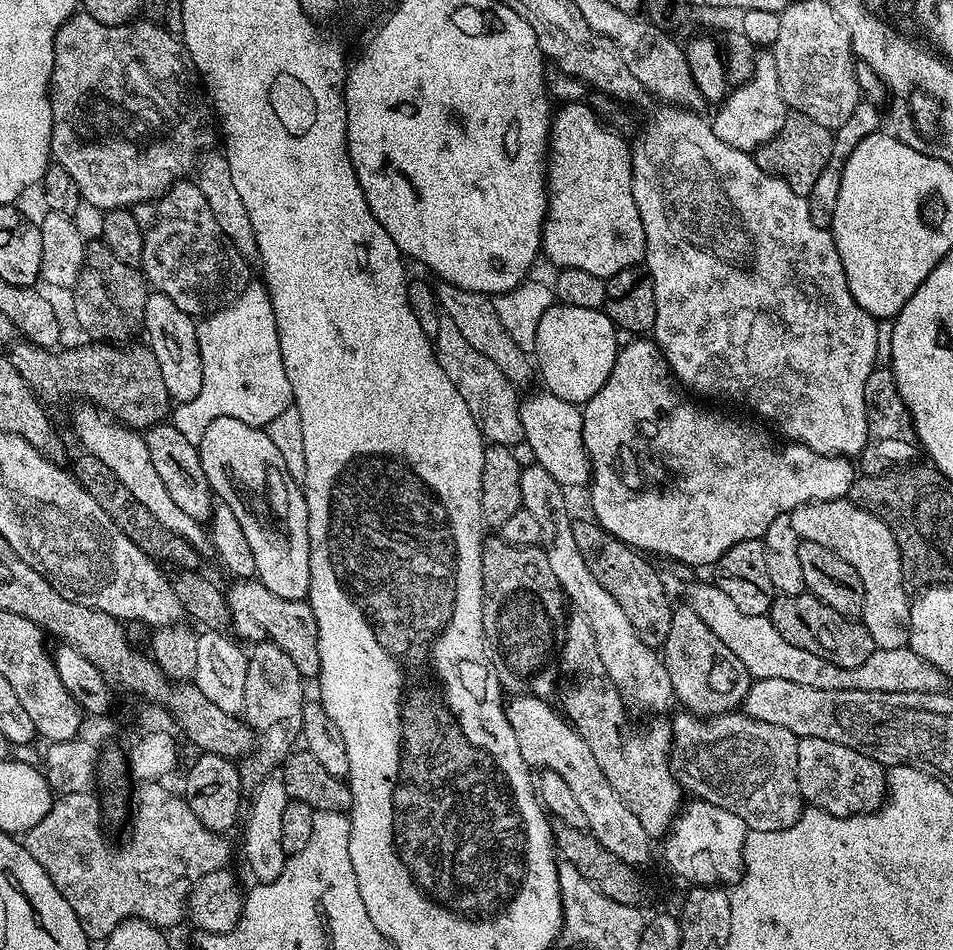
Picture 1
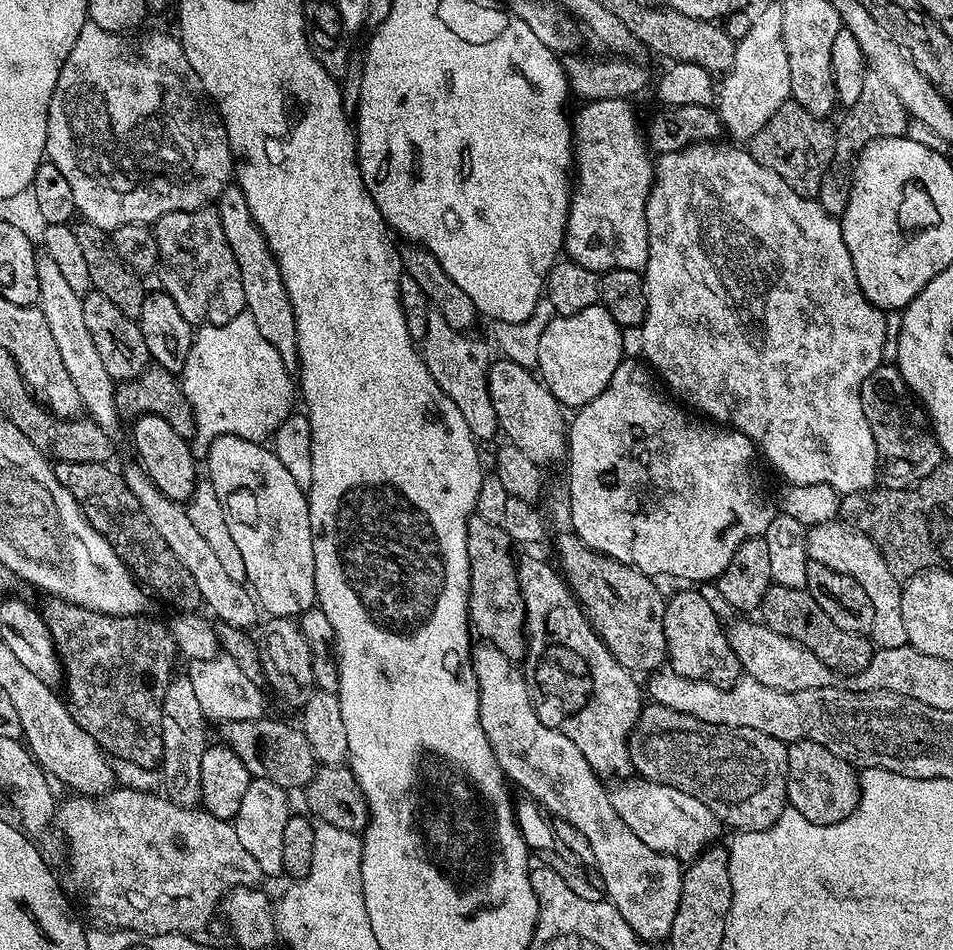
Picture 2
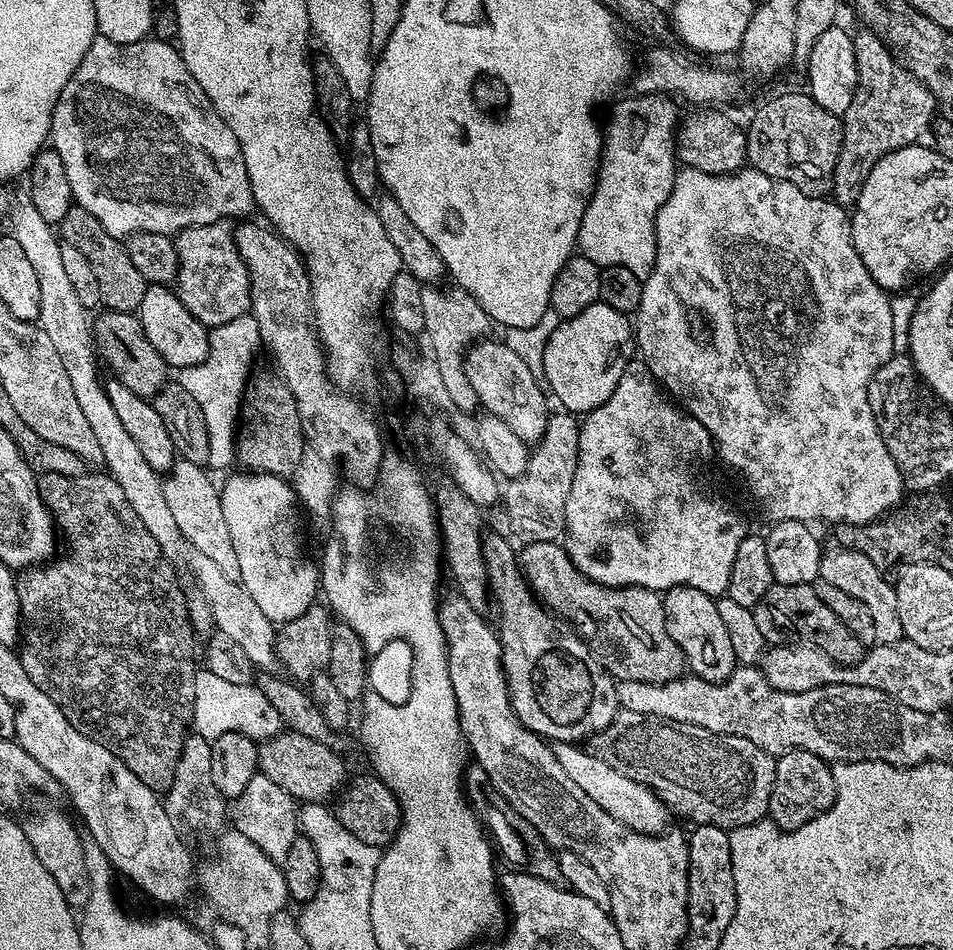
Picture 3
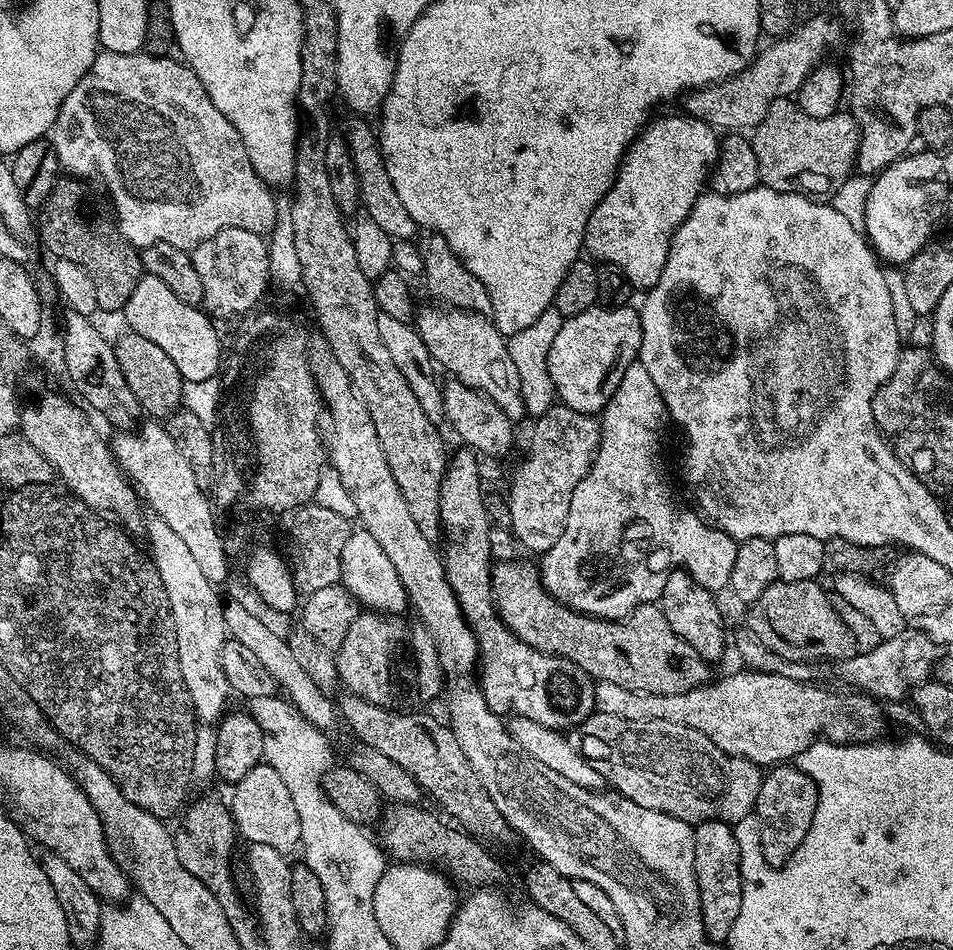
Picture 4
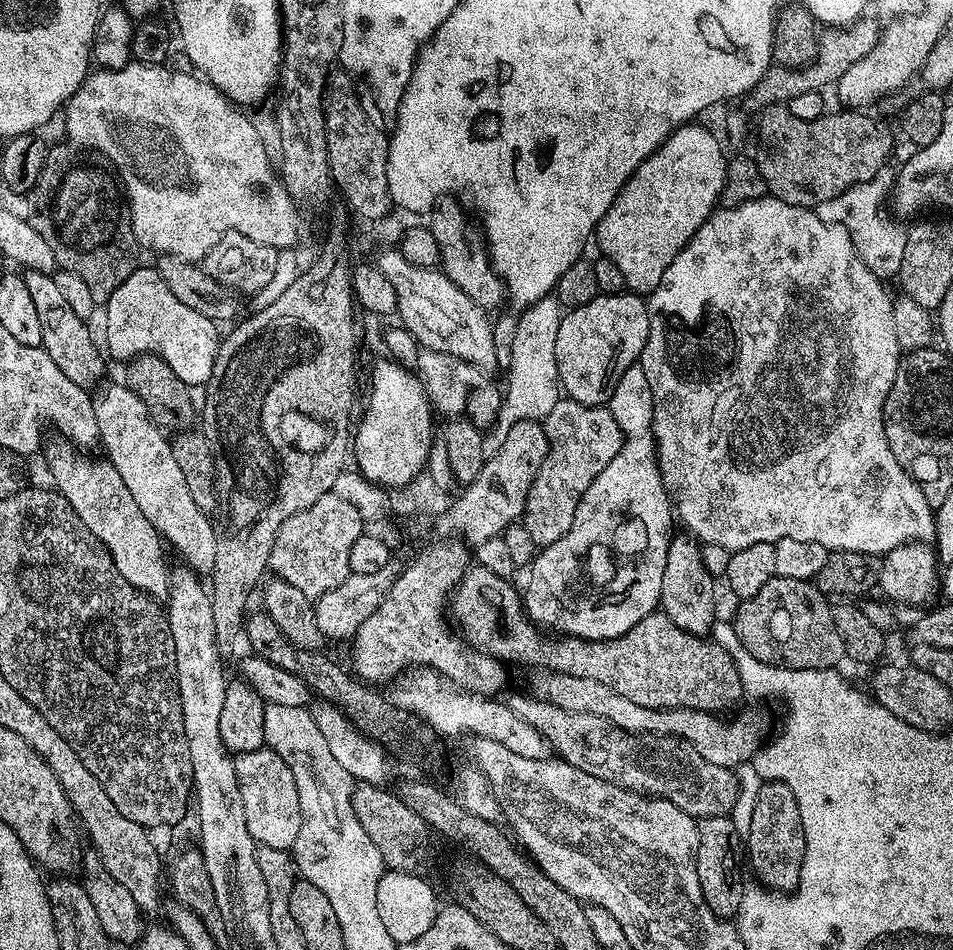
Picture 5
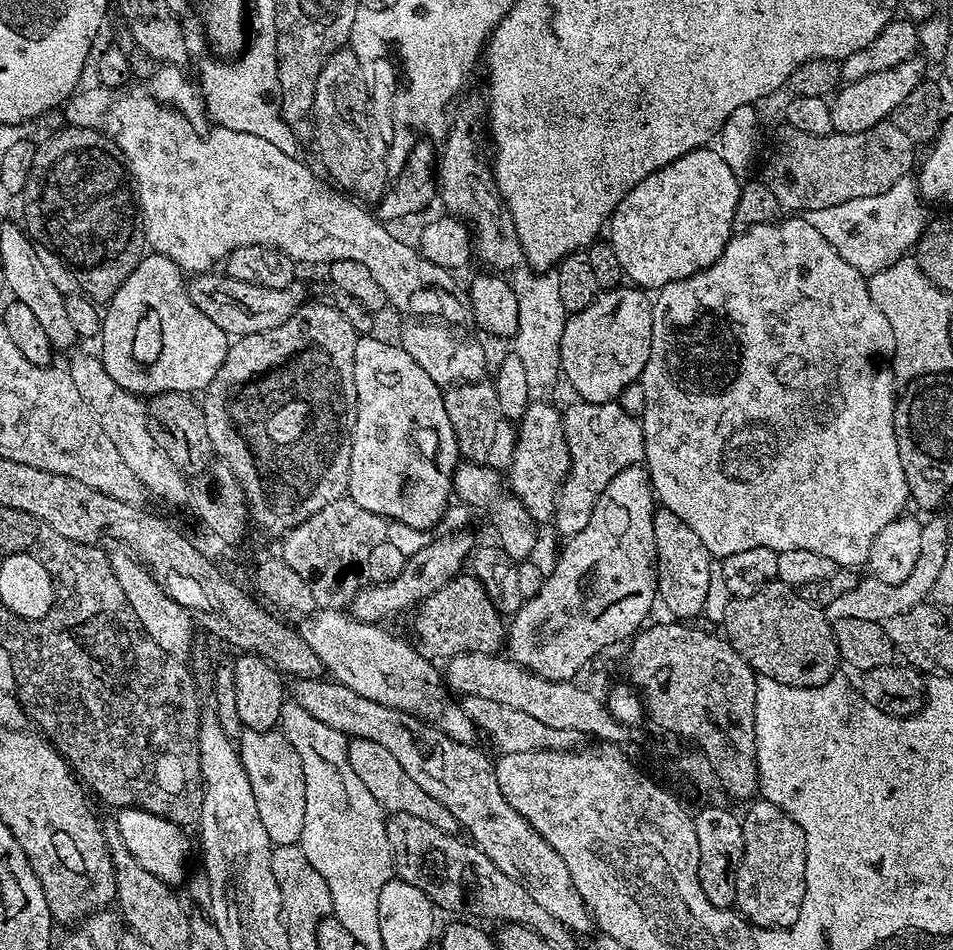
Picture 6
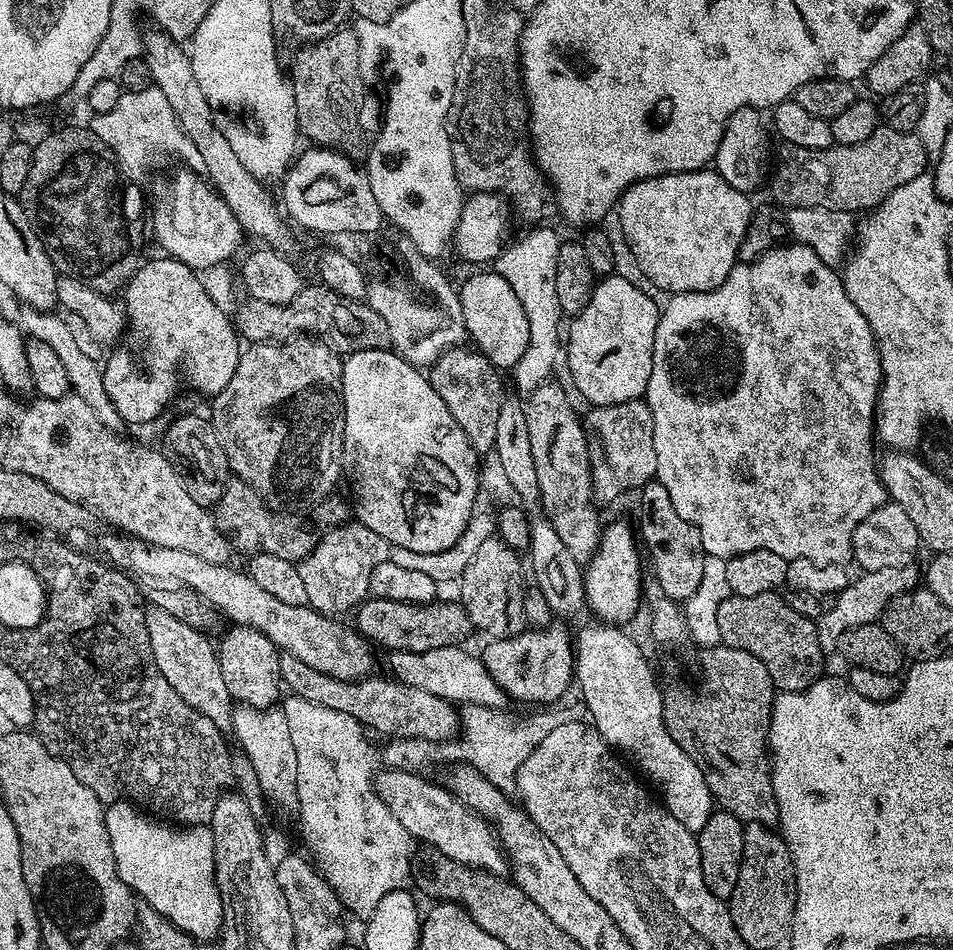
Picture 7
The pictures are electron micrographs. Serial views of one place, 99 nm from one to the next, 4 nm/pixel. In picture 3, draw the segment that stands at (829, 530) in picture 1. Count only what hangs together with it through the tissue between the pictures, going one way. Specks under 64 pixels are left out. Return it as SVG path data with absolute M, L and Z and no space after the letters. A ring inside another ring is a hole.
M833 547L833 552L825 551L820 558L820 579L830 582L830 586L850 594L850 598L858 598L858 602L870 610L870 618L874 618L874 634L876 644L889 644L904 639L902 618L898 618L898 598L891 579L887 580L880 565L875 564L866 554L855 552L849 548Z

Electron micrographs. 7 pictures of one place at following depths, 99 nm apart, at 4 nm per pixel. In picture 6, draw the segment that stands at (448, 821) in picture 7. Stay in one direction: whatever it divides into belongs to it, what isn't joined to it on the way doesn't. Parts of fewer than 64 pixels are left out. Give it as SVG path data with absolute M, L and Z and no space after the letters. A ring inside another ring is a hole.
M355 738L349 739L347 743L350 770L354 770L354 774L358 774L358 782L362 782L362 786L366 786L366 790L370 790L370 794L380 803L380 807L385 813L414 814L414 818L426 818L426 822L434 822L434 826L438 826L438 830L443 832L455 833L457 831L458 825L454 814L450 814L450 810L446 810L446 806L442 806L442 802L430 798L430 794L426 794L426 790L419 788L411 780L410 774L406 774L406 770L402 770L402 766L398 766L398 758L394 758L394 754L390 754L390 750L386 750L386 746L378 746L378 742Z

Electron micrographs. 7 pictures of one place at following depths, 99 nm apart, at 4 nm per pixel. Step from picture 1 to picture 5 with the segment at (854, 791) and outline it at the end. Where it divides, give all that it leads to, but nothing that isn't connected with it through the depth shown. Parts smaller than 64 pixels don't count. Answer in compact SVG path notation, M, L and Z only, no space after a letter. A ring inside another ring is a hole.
M780 780L764 782L756 792L752 817L746 828L746 864L760 875L760 880L773 893L788 894L800 884L800 871L806 854L804 827L798 814L798 802L788 786Z

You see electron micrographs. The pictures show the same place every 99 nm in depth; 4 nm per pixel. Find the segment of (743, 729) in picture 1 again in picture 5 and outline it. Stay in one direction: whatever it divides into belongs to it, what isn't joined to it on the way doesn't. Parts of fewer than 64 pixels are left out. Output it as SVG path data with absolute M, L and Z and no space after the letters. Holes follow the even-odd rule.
M531 694L507 697L506 703L510 710L514 710L514 714L518 714L518 718L530 722L530 726L534 726L548 739L548 745L563 763L578 770L586 770L586 774L594 774L594 778L602 778L631 792L638 792L641 796L657 796L674 802L678 810L690 814L693 818L726 816L733 811L731 808L736 804L736 780L732 777L733 769L714 766L714 762L706 762L702 754L698 754L689 744L675 736L646 736L627 732L606 722L606 718L564 711L555 708L553 704L547 704L545 700L537 700Z

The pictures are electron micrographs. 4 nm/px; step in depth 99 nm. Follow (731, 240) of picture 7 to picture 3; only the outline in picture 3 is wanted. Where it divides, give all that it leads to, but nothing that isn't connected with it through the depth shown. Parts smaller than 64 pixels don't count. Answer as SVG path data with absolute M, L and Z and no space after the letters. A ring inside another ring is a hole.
M632 94L629 100L618 100L611 105L611 108L613 107L612 113L609 114L608 124L606 120L606 127L603 129L604 149L600 155L600 172L596 175L596 189L586 206L586 214L582 214L582 222L580 223L576 242L579 255L590 258L590 262L594 262L601 269L609 268L610 266L626 266L626 270L631 270L639 280L644 281L650 274L650 270L654 270L654 266L656 265L656 215L658 214L658 210L662 210L662 202L666 202L666 198L670 198L670 190L676 181L678 171L676 129L682 119L682 112L676 109L678 104L673 97L663 94Z

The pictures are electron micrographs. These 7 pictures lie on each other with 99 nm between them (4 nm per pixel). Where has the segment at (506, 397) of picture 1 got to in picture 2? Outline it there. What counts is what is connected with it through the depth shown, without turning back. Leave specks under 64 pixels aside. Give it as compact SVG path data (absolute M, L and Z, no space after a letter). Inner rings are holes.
M435 310L426 322L426 338L422 342L422 355L430 374L434 374L434 382L442 386L442 390L462 410L462 418L466 418L466 426L470 426L470 434L477 441L492 440L500 432L500 419L494 410L494 402L488 389L488 348L480 340L468 336L467 331L450 326L446 318Z

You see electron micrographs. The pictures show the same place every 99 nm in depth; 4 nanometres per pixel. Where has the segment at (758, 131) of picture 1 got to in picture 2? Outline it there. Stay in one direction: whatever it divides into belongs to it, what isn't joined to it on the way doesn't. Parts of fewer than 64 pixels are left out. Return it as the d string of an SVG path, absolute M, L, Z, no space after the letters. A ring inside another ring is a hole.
M780 2L766 5L760 13L751 17L749 29L736 40L734 66L723 80L724 85L721 83L718 88L718 111L724 131L729 137L733 136L733 141L747 142L754 134L758 134L758 130L762 130L762 126L766 126L766 122L770 122L770 118L774 118L774 110L778 110L778 106L785 104L791 97Z

